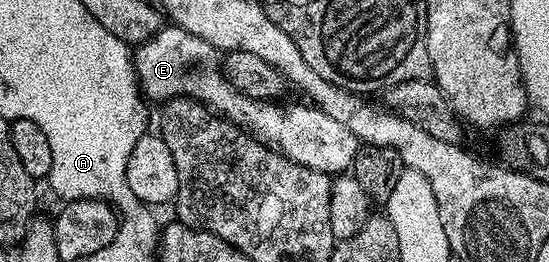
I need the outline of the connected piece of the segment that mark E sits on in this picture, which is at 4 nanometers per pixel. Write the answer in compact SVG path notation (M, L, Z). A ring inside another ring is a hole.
M162 26L150 40L136 45L133 68L137 71L137 86L146 101L168 102L178 98L200 100L210 113L217 115L218 112L236 127L252 130L268 147L280 152L291 162L330 174L345 174L353 167L359 141L355 134L351 134L351 130L347 130L347 126L343 126L343 122L335 122L335 118L308 103L280 108L280 103L256 100L236 92L225 75L222 53L211 46L211 42L187 30Z

